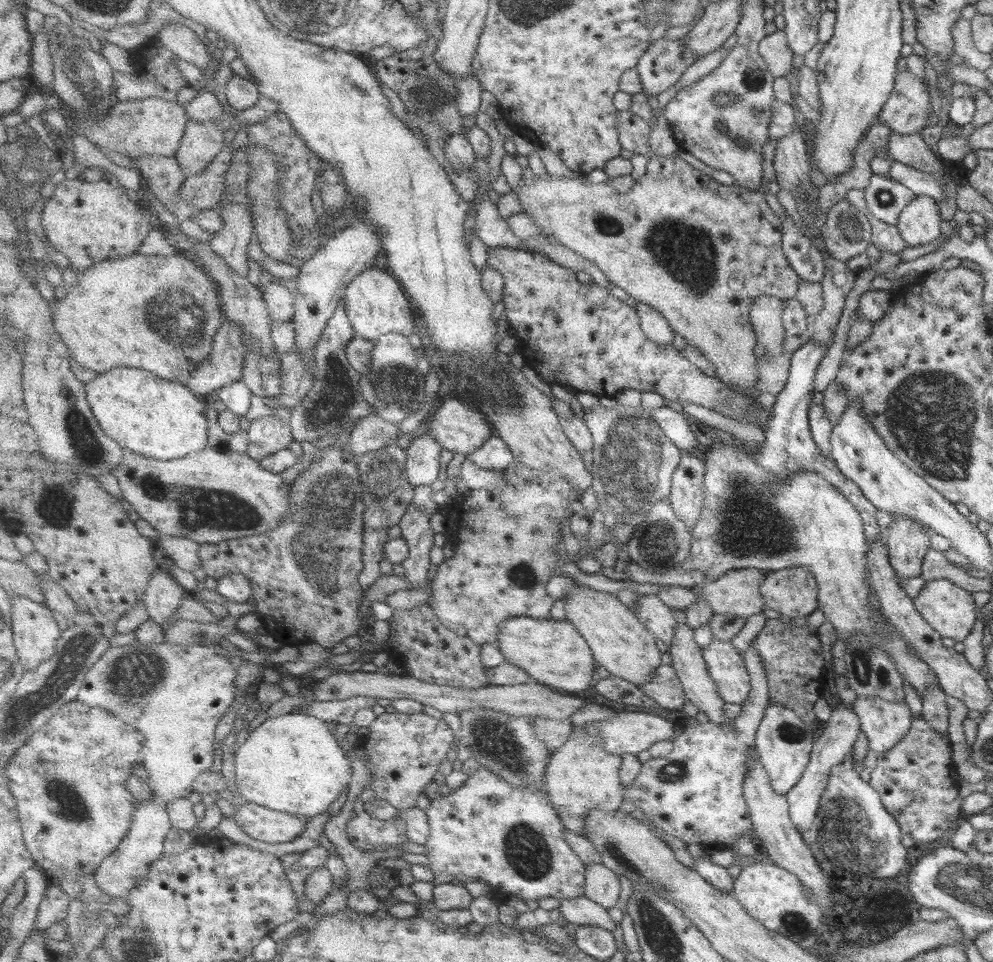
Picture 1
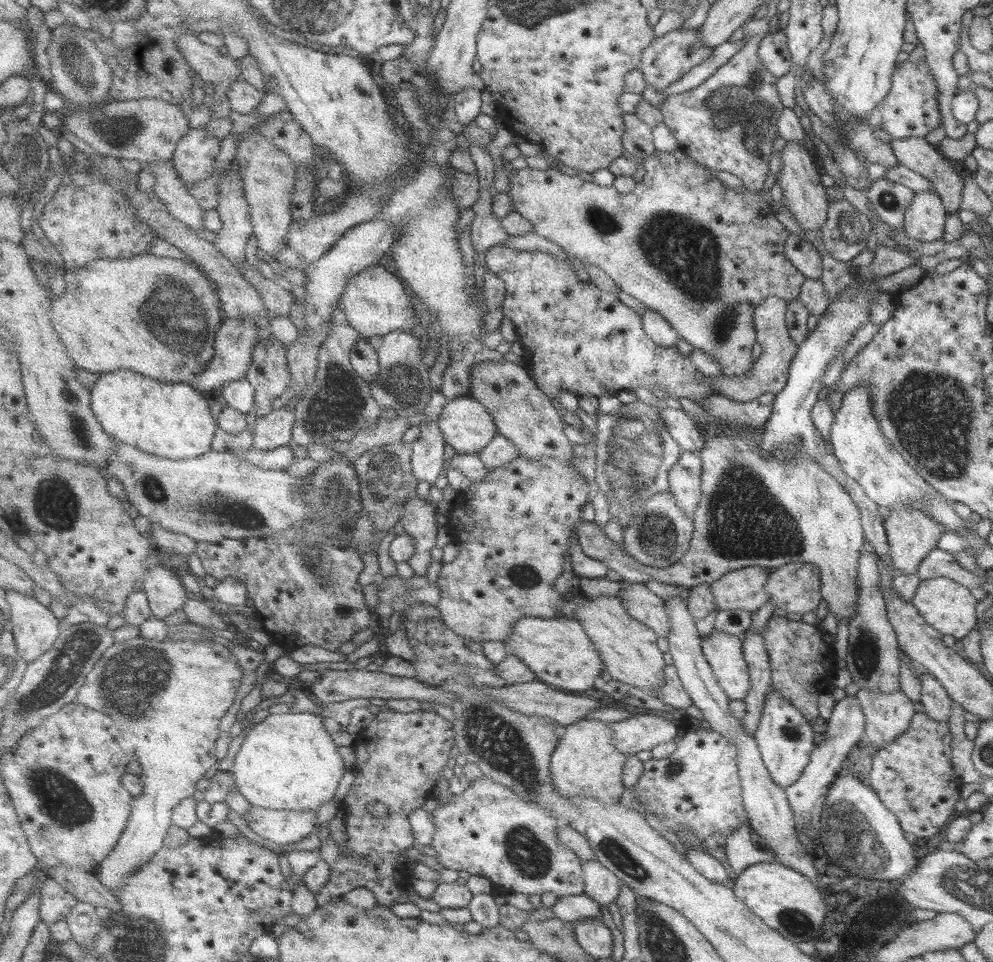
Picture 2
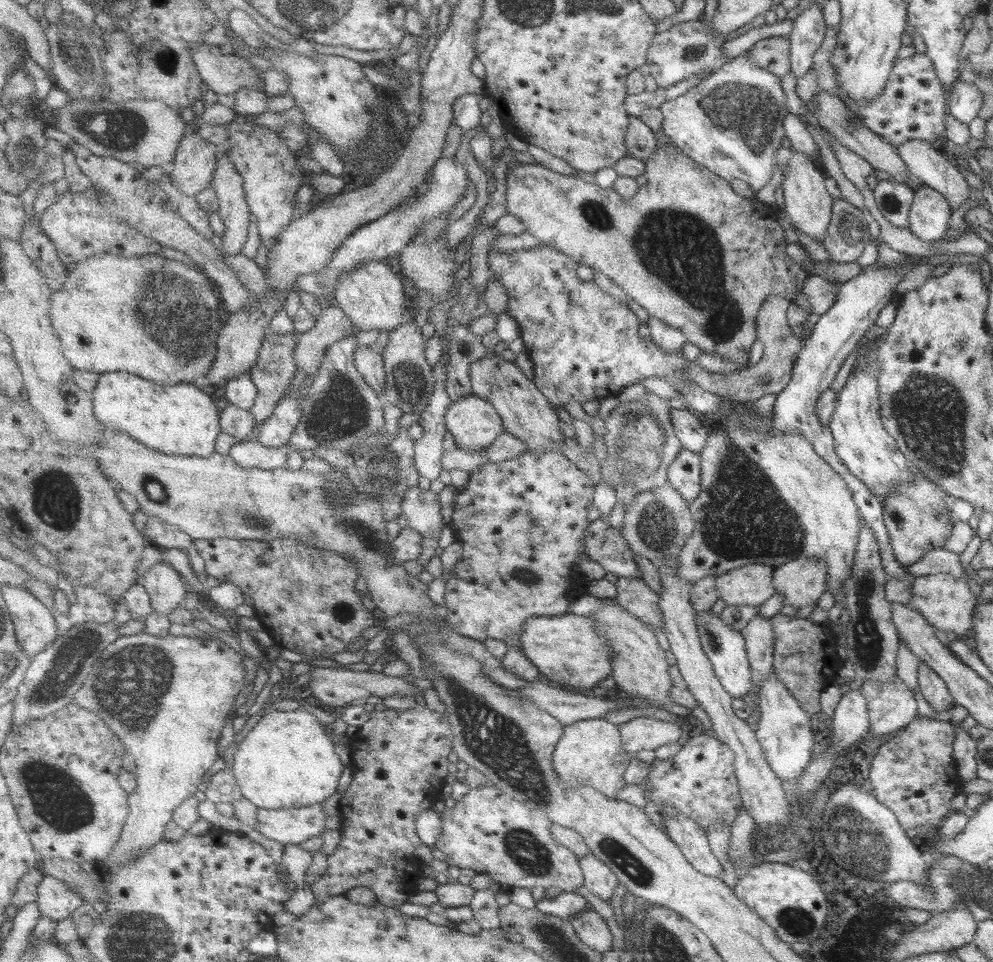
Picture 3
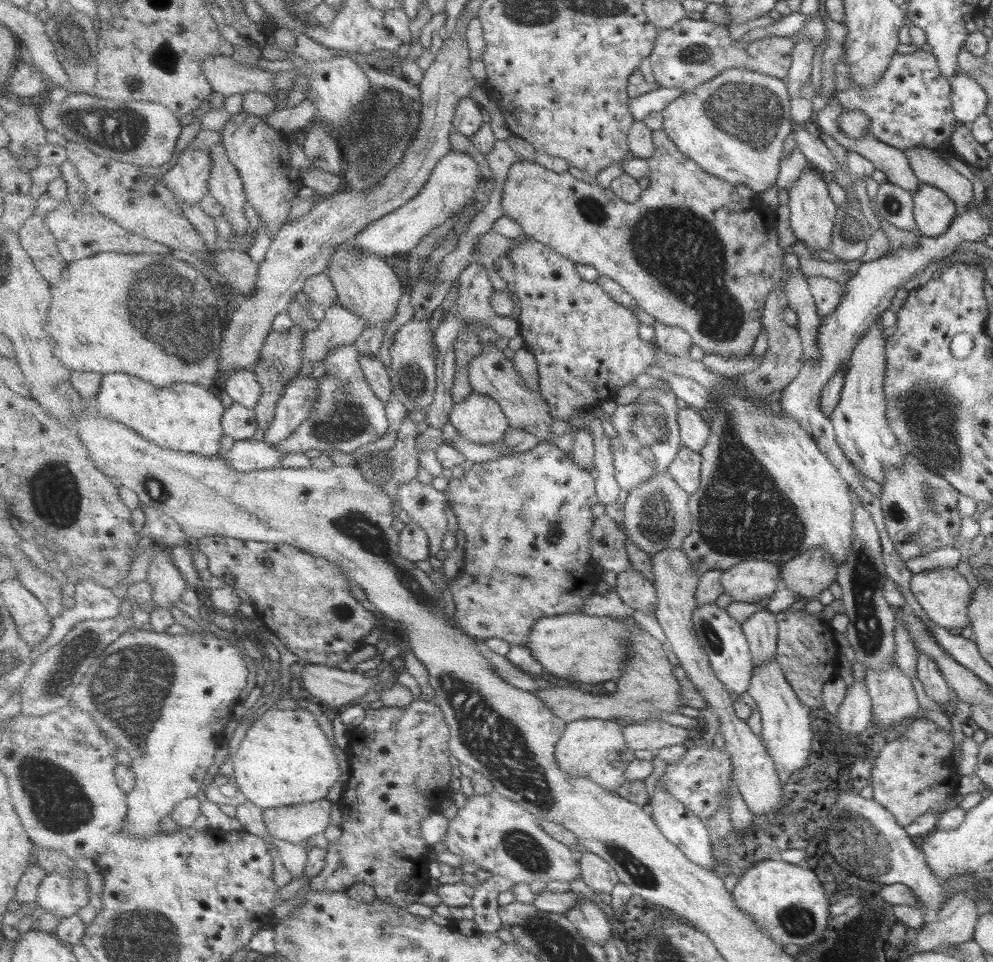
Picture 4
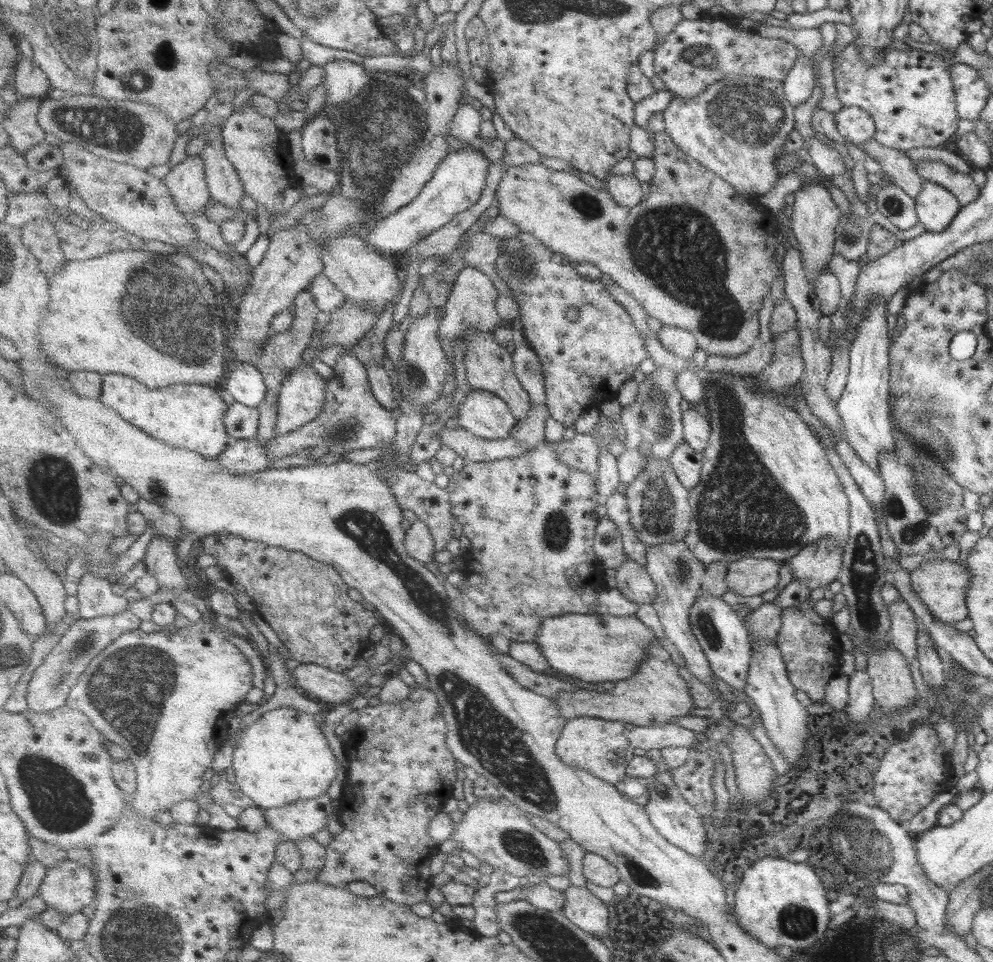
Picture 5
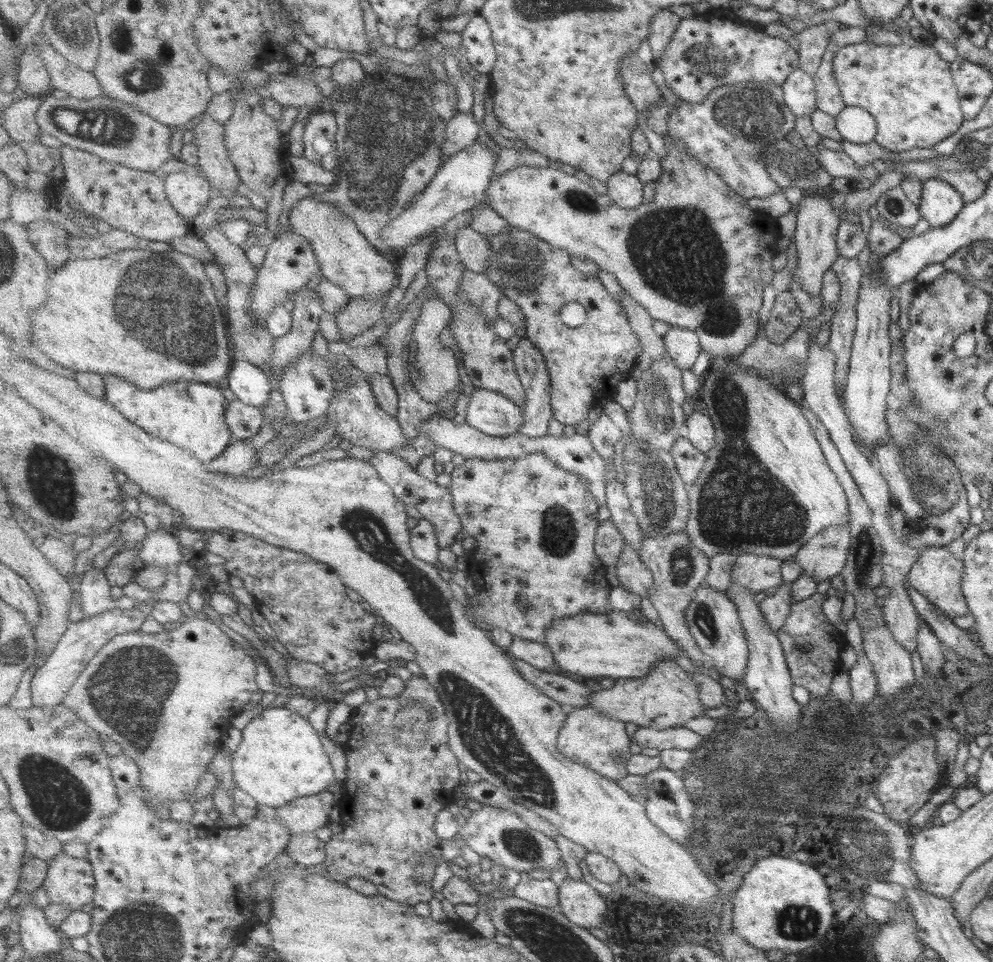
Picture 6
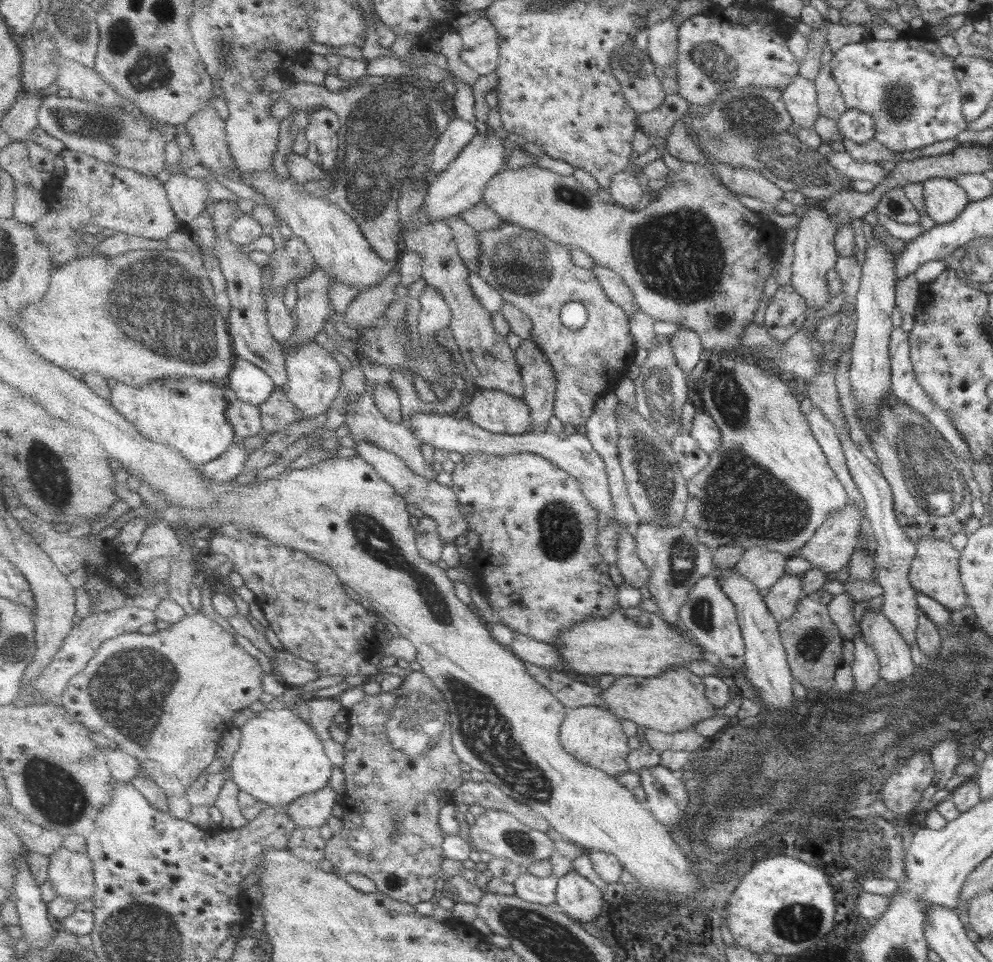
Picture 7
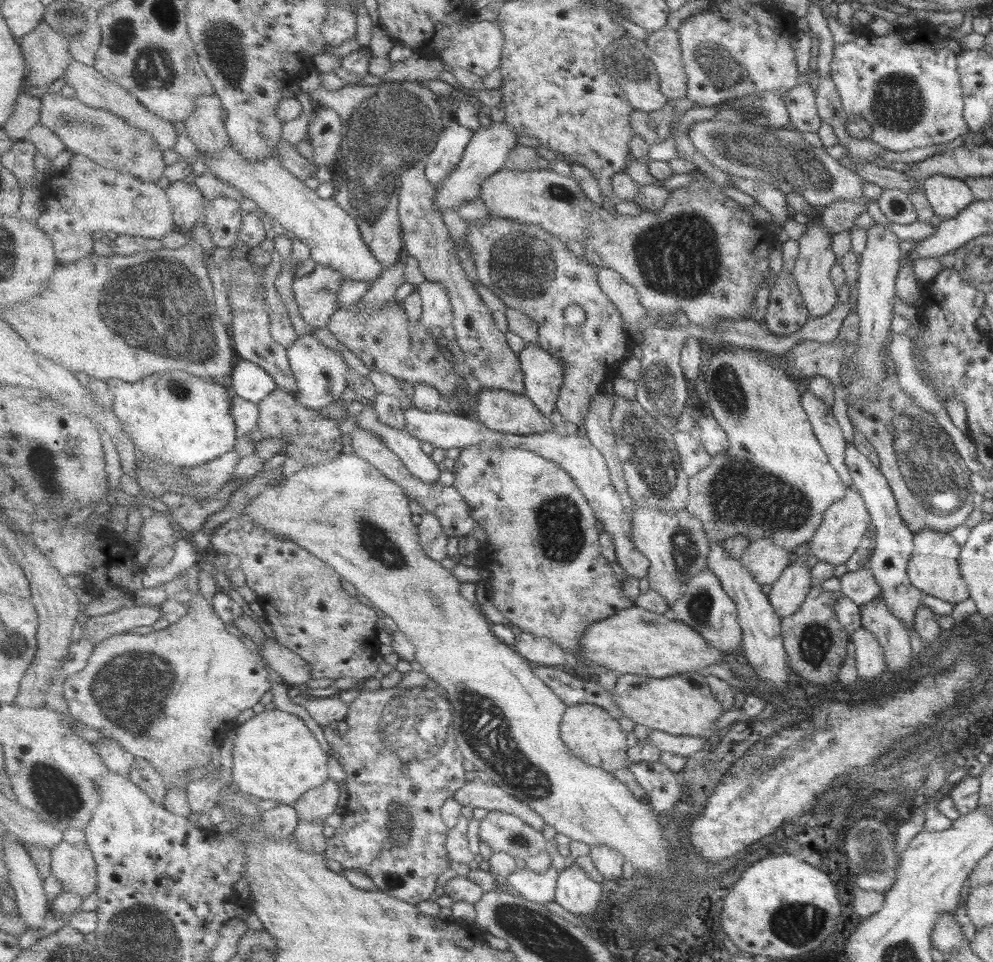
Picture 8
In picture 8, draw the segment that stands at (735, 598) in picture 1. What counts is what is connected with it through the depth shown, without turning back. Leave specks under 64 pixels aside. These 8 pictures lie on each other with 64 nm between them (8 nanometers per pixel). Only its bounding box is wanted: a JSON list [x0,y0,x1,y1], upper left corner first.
[739,538,792,587]

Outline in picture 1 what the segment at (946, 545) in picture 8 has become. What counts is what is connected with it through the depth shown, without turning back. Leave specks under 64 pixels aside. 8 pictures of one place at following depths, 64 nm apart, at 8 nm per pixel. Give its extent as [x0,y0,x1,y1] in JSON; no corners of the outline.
[913,579,976,646]

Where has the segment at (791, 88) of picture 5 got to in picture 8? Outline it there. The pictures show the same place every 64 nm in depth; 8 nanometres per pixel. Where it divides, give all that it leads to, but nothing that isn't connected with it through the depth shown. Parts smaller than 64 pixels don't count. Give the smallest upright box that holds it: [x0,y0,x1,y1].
[782,83,821,133]

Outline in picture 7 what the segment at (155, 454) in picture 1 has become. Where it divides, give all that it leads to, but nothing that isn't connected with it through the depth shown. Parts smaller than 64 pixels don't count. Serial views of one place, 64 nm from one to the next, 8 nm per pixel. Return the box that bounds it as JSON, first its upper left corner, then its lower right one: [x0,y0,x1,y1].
[109,376,238,464]

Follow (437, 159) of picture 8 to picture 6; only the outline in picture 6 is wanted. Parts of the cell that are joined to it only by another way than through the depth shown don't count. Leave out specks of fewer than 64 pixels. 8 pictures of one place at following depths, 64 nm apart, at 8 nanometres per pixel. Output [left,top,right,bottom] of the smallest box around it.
[442,112,482,162]

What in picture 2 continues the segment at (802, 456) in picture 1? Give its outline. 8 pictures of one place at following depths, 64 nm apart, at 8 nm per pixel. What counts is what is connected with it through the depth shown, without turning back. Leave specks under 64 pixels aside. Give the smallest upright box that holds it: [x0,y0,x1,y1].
[759,274,891,566]

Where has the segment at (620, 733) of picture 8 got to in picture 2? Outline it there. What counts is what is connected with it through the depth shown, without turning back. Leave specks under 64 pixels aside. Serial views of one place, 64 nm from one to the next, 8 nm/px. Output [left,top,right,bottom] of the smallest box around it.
[552,720,629,805]

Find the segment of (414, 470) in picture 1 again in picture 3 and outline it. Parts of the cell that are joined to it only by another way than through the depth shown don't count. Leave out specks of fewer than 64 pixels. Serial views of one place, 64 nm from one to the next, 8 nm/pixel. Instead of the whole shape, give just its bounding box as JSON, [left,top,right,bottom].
[416,364,454,480]

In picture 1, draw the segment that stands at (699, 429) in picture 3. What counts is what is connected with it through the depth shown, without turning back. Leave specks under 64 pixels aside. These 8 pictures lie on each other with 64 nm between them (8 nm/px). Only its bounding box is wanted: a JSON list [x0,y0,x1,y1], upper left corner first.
[645,406,698,451]

